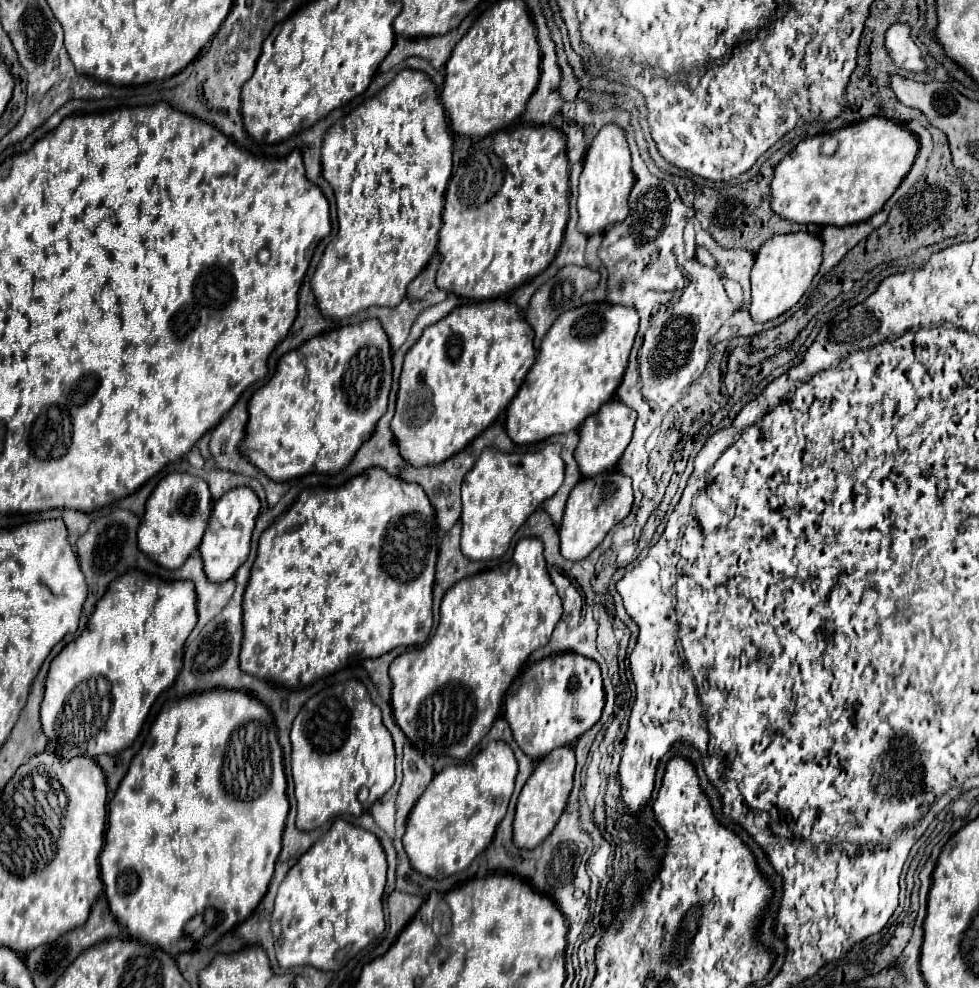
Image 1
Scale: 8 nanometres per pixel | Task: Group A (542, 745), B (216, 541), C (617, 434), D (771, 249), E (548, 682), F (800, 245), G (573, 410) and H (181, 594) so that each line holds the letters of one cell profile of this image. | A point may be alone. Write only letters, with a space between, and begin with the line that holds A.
A E
B
C
D F
G
H

